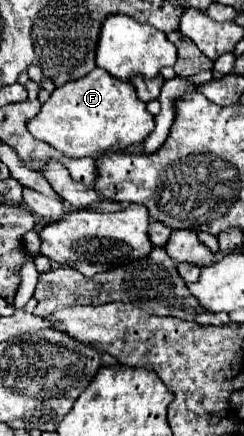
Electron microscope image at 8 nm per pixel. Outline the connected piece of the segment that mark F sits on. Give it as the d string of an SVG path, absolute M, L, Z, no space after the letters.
M96 67L90 75L56 87L26 127L36 139L50 143L68 157L96 157L102 151L124 151L132 143L144 141L154 131L154 117L138 99L132 83L114 79Z

